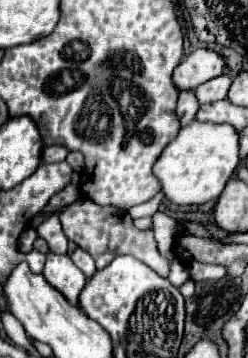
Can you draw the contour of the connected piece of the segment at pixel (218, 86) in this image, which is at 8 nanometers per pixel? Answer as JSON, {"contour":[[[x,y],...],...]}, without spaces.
{"contour":[[[222,74],[216,76],[204,84],[200,84],[196,88],[196,98],[200,104],[208,104],[208,102],[216,102],[216,100],[224,100],[228,94],[228,86],[232,84],[232,78]]]}

